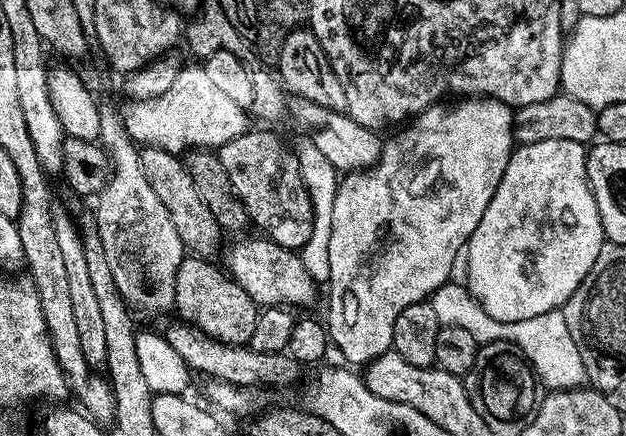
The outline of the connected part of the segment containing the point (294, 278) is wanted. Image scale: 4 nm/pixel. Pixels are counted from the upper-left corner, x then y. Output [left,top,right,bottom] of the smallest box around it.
[225,236,317,308]

